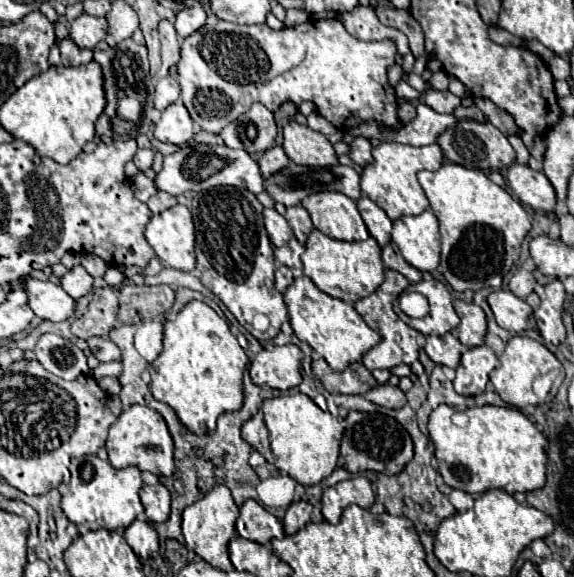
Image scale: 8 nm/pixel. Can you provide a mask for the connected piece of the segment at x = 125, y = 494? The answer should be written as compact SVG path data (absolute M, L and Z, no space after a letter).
M94 454L74 458L70 462L68 492L62 496L62 512L70 522L86 524L90 530L128 528L128 524L132 524L144 512L144 506L138 498L142 484L140 470L134 466L116 470Z

